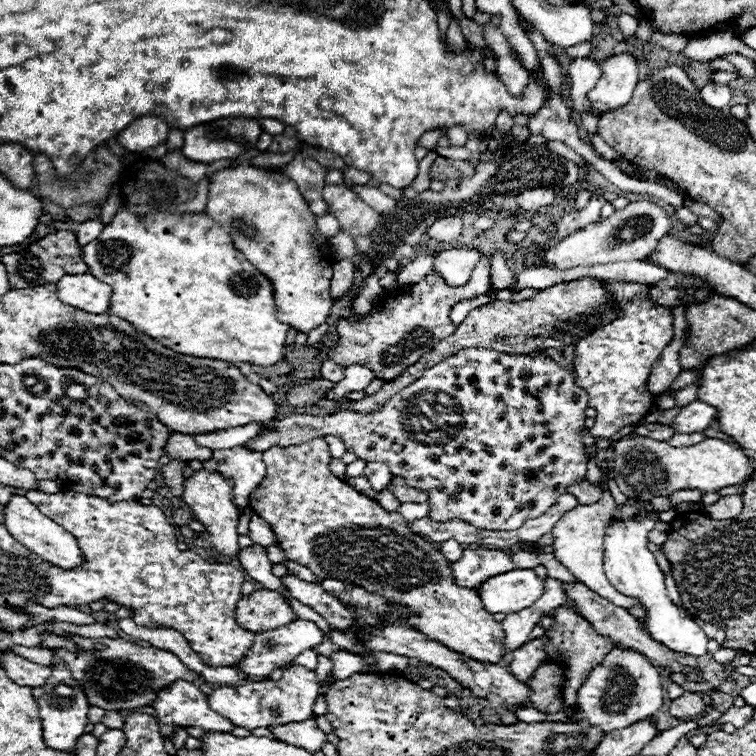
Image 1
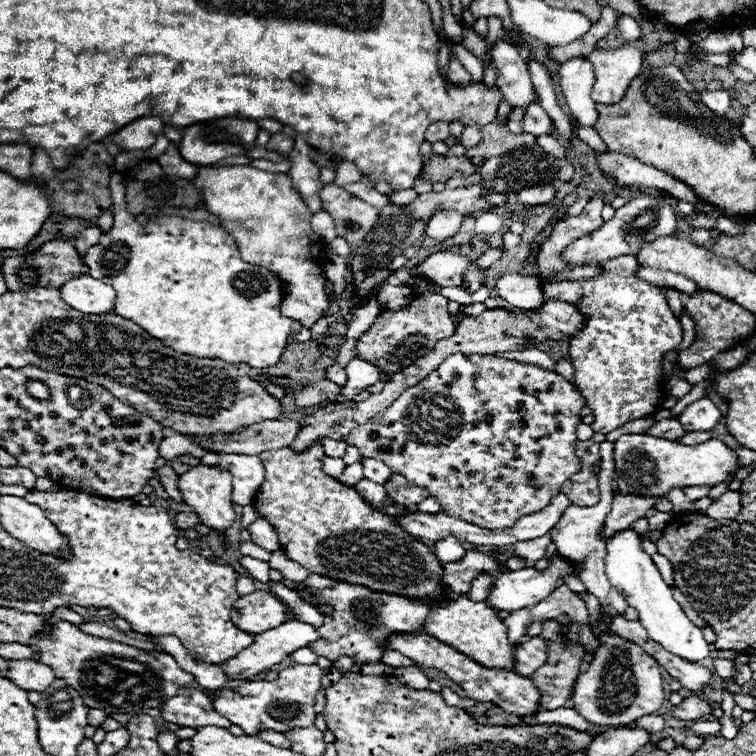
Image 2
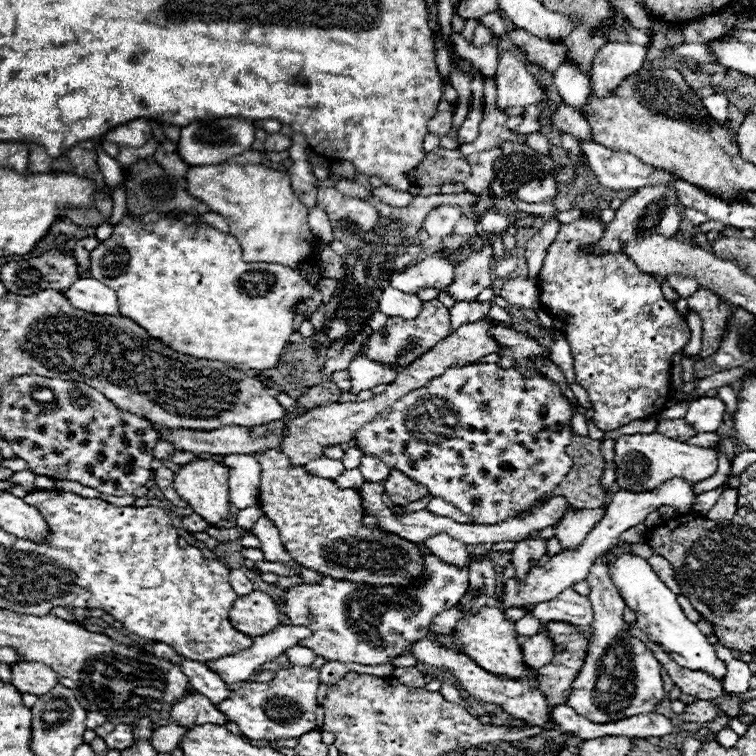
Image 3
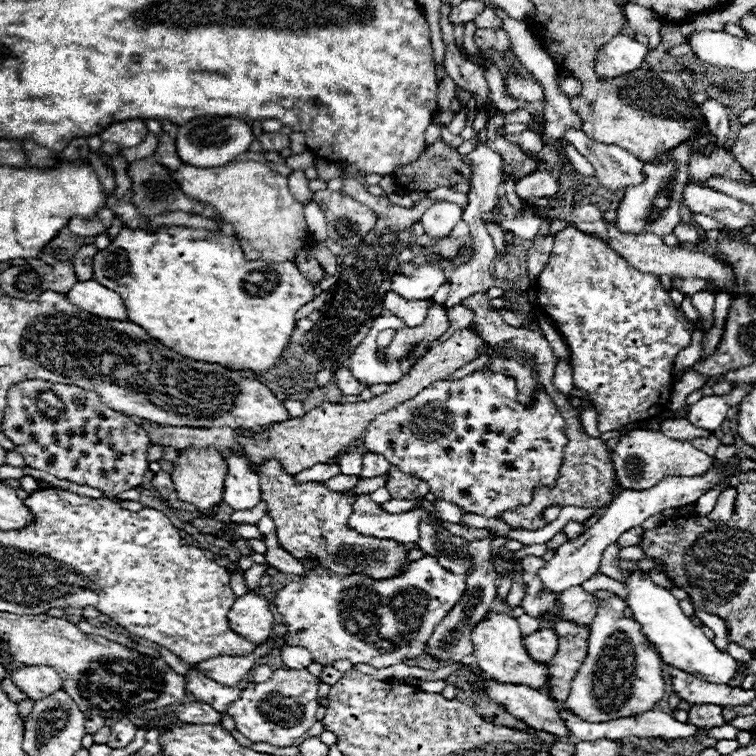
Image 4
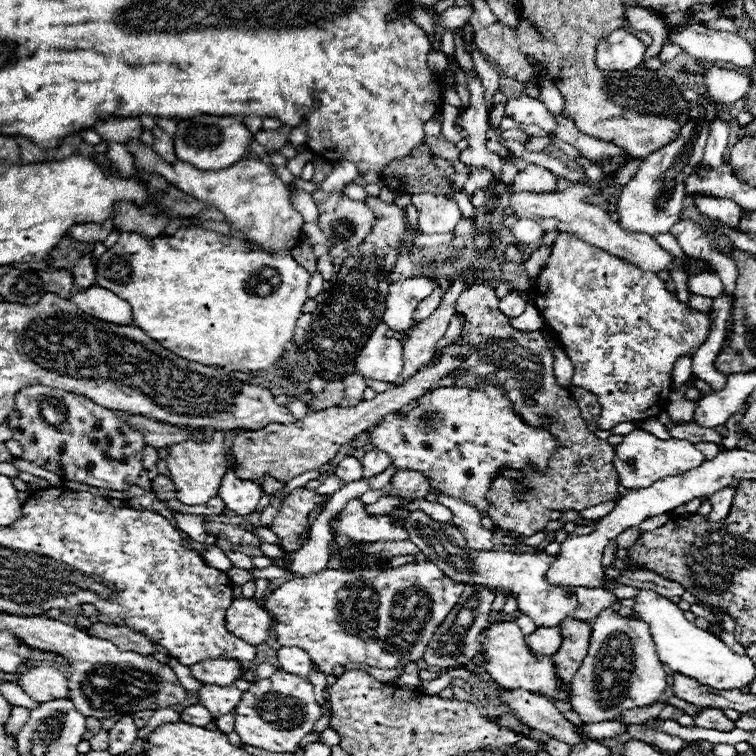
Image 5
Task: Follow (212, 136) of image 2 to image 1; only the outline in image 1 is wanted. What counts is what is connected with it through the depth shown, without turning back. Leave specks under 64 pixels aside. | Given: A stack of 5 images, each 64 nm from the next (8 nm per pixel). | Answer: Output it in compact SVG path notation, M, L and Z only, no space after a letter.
M218 118L212 122L198 124L194 128L184 130L184 146L180 152L192 160L192 162L202 162L202 164L212 164L222 158L236 158L244 154L246 150L252 150L262 134L262 128L258 120L246 120L246 118Z

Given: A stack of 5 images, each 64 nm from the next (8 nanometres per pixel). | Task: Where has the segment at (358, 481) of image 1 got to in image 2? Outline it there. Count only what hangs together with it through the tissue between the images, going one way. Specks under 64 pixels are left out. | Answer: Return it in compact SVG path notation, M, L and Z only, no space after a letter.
M364 478L364 480L360 480L354 488L360 492L360 496L362 496L368 504L372 504L372 508L376 508L378 512L384 512L384 514L386 514L384 498L387 493L383 485L376 484L376 482L370 482L370 480Z

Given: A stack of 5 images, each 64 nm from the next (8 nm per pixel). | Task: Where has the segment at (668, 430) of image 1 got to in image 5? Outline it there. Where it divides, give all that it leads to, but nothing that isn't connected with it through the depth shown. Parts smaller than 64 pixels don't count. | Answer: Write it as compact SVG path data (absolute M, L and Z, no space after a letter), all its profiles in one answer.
M672 422L668 426L672 438L688 440L692 444L696 442L714 442L718 448L722 448L724 438L716 430L708 430L704 426L696 426L696 422Z

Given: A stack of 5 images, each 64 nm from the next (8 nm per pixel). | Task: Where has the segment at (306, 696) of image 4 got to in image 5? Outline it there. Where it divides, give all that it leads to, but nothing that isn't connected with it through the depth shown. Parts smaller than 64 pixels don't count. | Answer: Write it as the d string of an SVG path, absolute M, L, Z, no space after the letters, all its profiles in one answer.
M278 670L274 676L266 678L266 680L258 680L252 682L250 690L242 694L242 700L236 704L236 720L234 720L234 732L240 736L240 742L244 746L254 746L254 748L262 748L268 752L276 752L276 754L294 754L300 748L300 742L306 734L310 734L314 730L314 724L322 718L322 706L316 702L314 698L314 686L310 682L306 682L300 676L288 674L284 670Z

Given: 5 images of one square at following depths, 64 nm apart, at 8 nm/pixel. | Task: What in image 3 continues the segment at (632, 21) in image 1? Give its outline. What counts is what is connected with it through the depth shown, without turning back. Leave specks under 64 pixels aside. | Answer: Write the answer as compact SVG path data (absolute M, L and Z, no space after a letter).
M624 19L621 26L625 29L627 33L627 41L630 43L640 44L648 46L650 44L650 38L642 31L632 27L628 20Z

